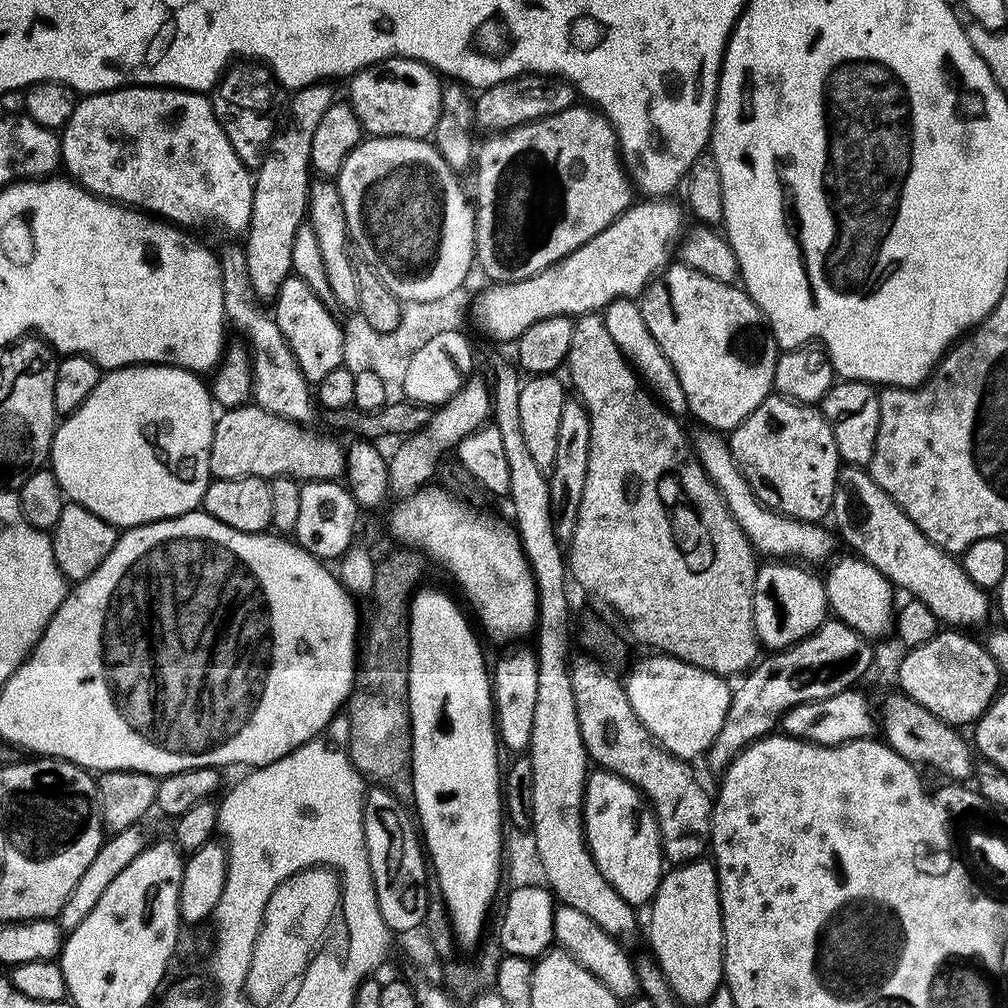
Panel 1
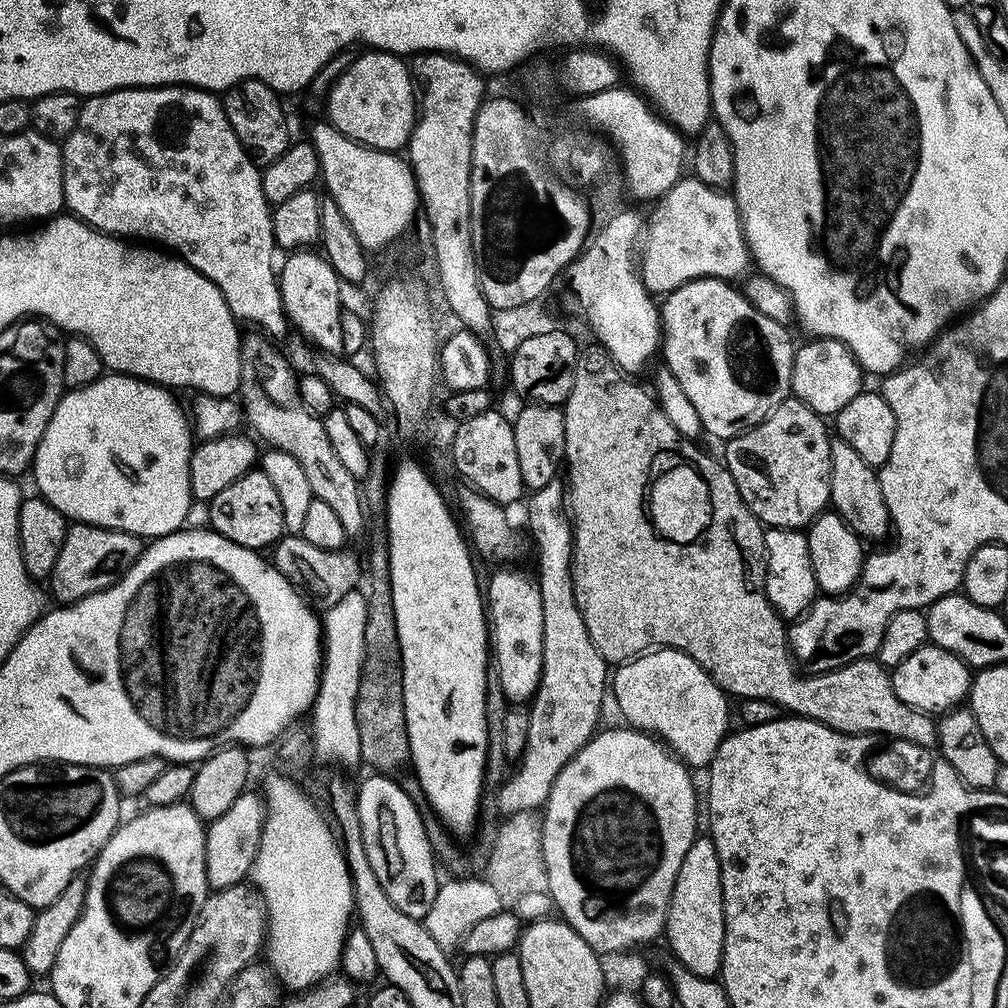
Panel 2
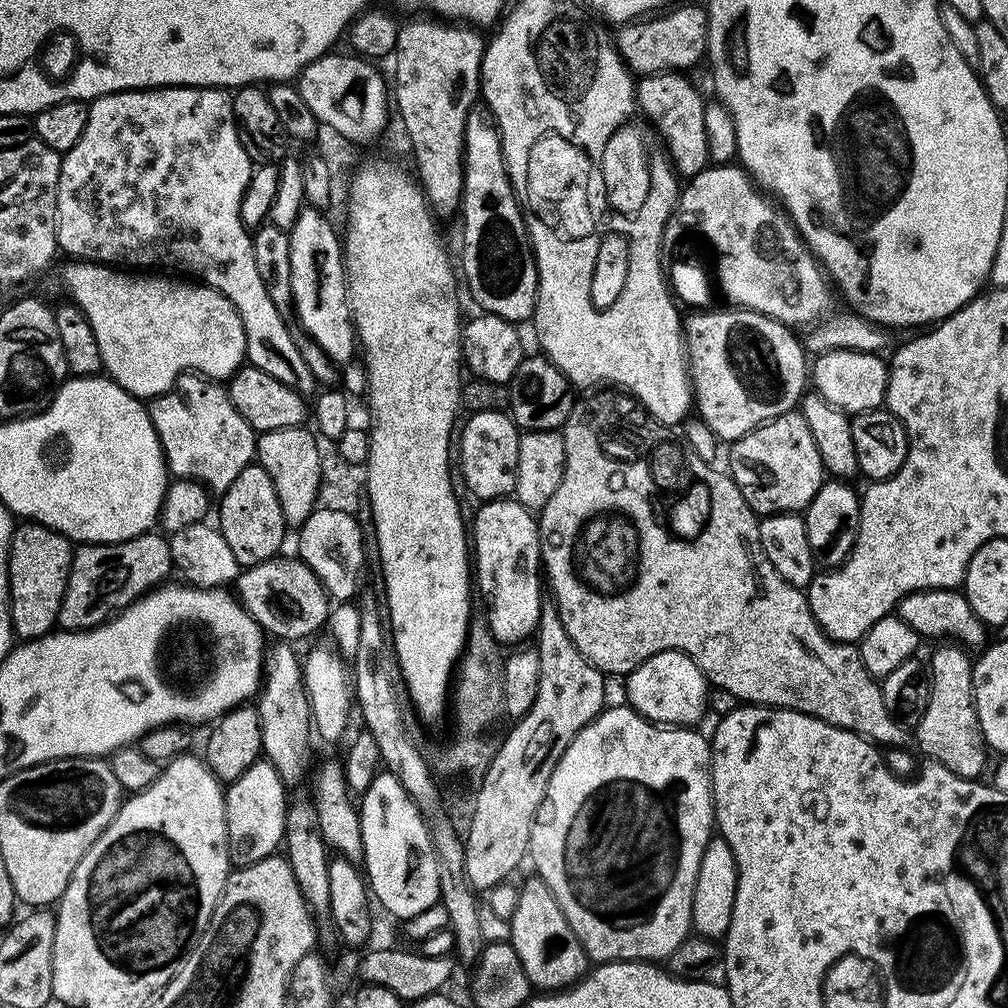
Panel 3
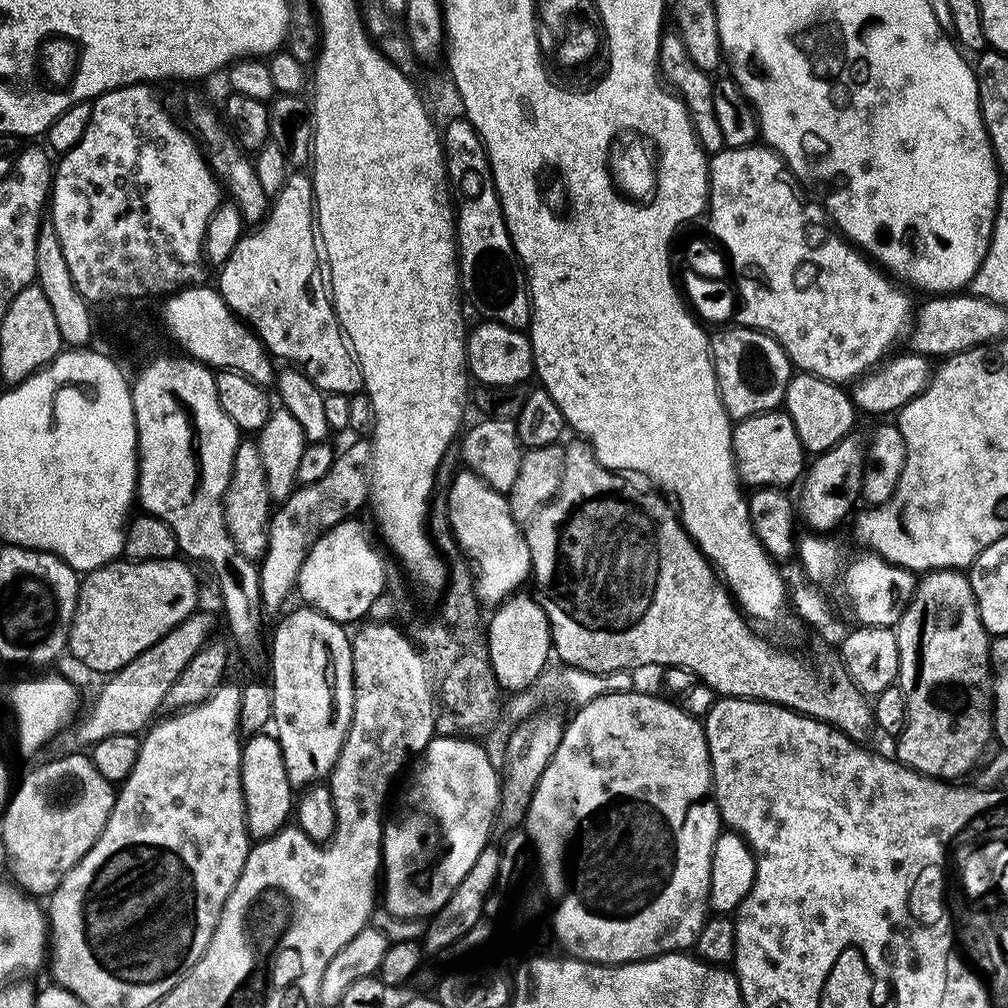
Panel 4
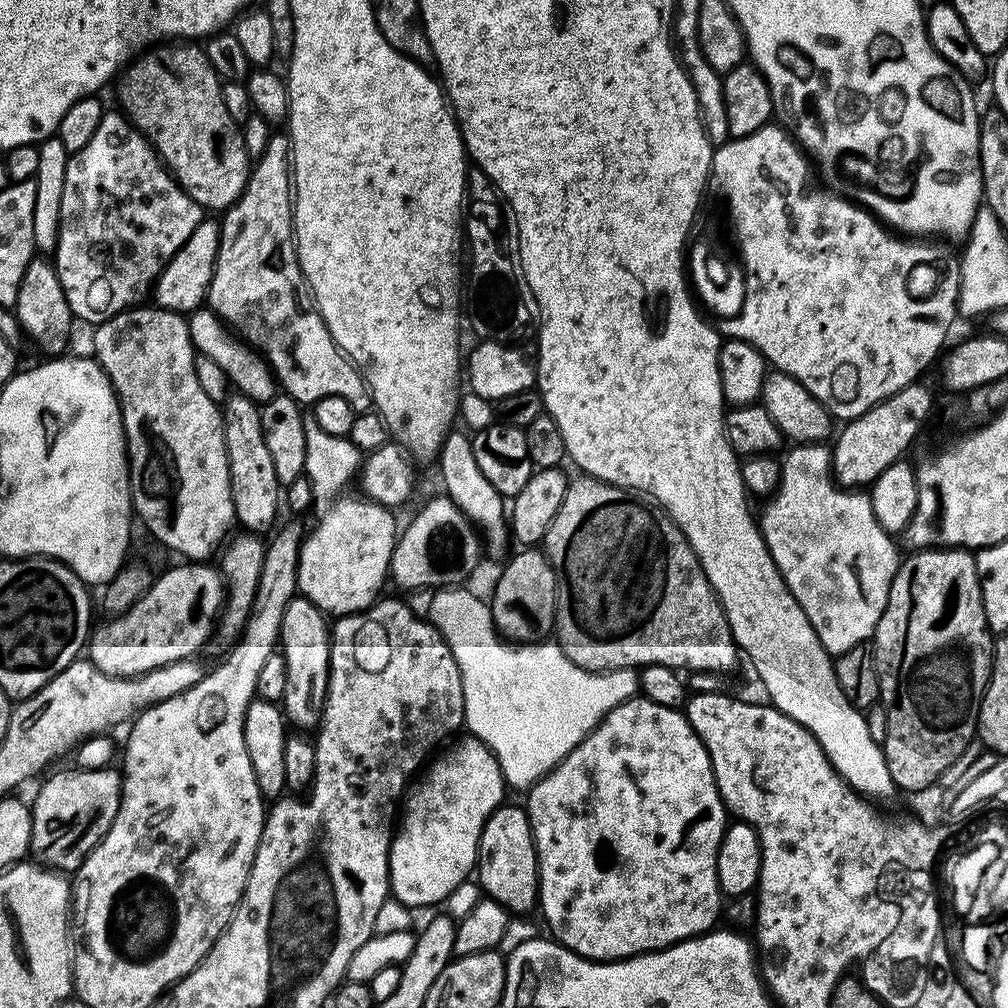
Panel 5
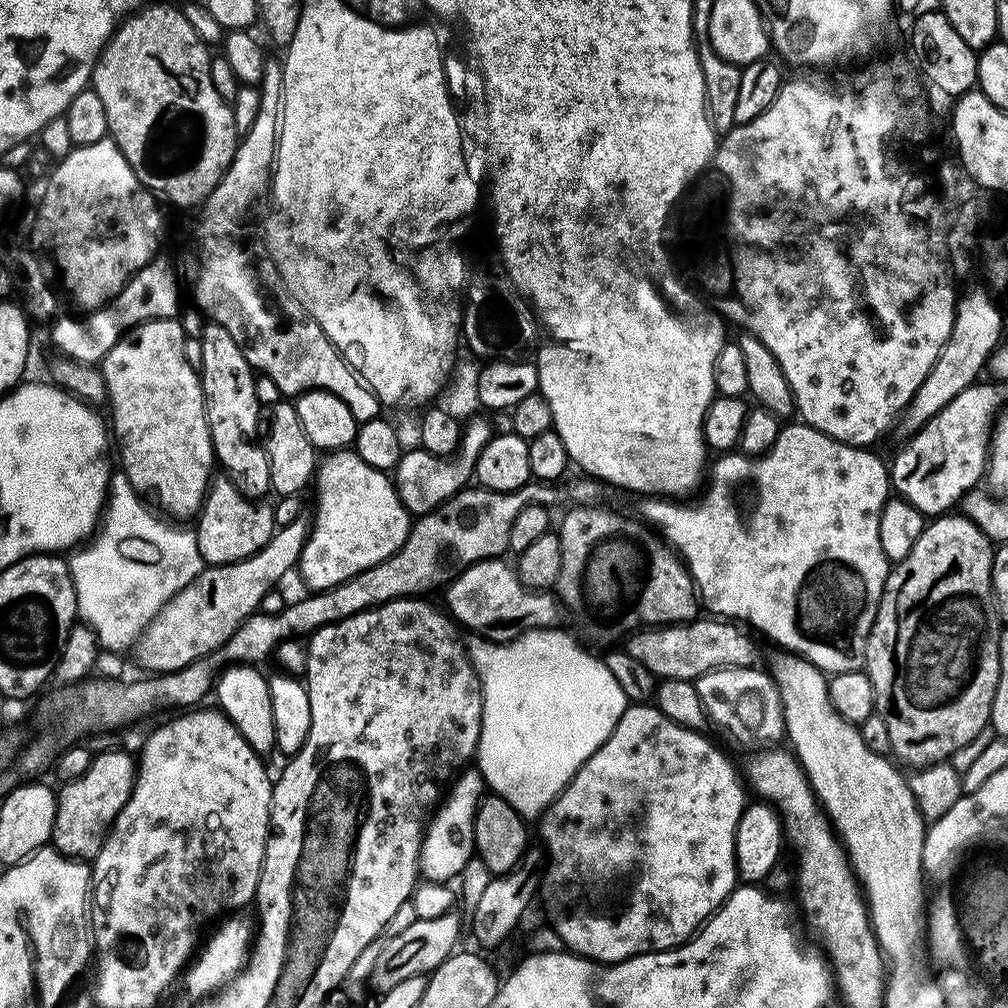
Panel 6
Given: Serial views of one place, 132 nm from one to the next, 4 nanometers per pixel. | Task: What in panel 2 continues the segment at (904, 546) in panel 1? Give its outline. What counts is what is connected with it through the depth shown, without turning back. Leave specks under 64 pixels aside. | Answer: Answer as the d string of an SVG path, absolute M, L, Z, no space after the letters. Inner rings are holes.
M836 438L830 446L830 508L856 531L861 541L880 540L889 535L888 507L882 498L877 469L870 467L850 442Z

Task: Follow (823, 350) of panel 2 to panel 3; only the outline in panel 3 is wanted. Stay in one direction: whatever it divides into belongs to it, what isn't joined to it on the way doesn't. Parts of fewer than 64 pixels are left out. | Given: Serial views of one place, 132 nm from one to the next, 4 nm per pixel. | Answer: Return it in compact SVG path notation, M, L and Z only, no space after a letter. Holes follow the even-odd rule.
M832 348L829 352L819 353L810 364L811 387L816 387L813 388L815 395L826 398L830 406L849 414L879 408L884 404L888 389L888 364L880 359L875 352L855 352L845 348Z

